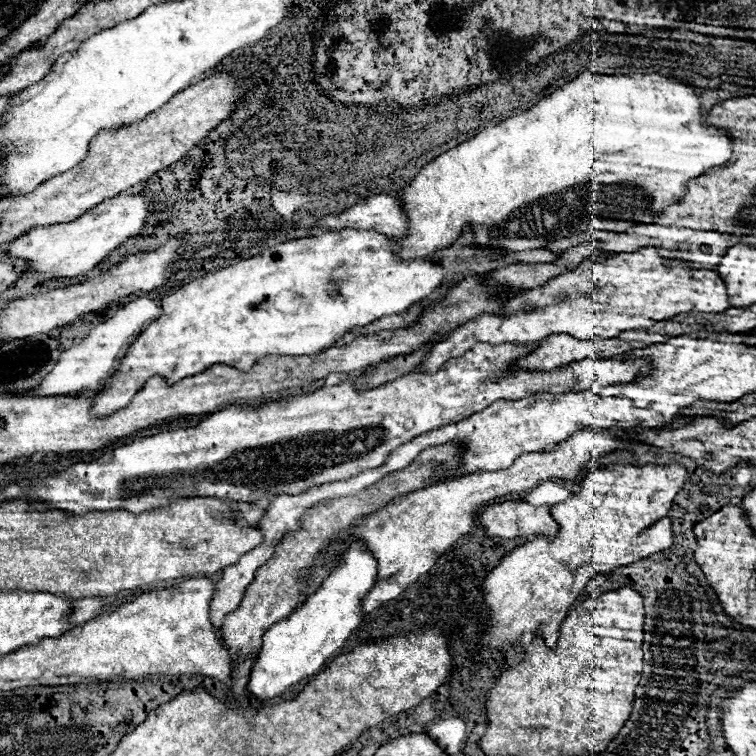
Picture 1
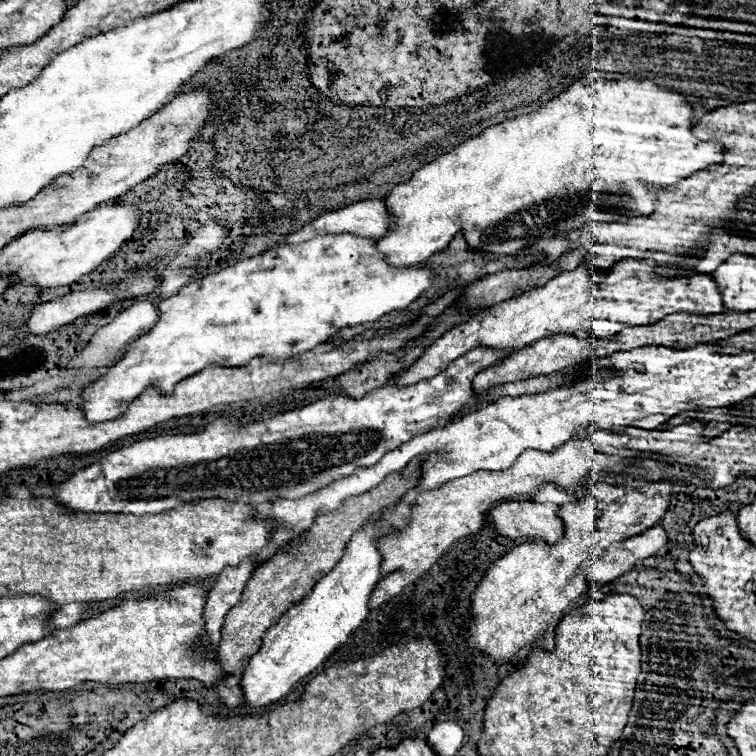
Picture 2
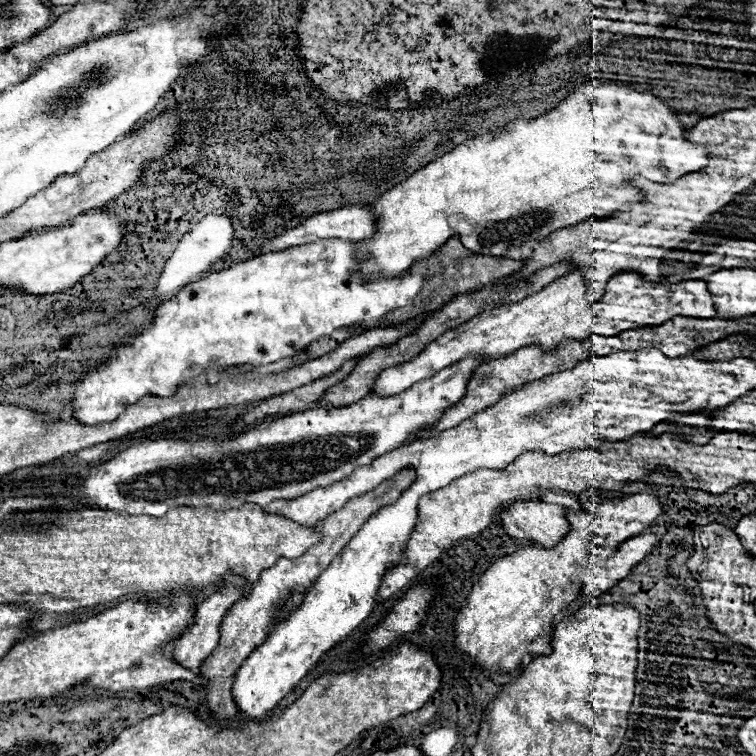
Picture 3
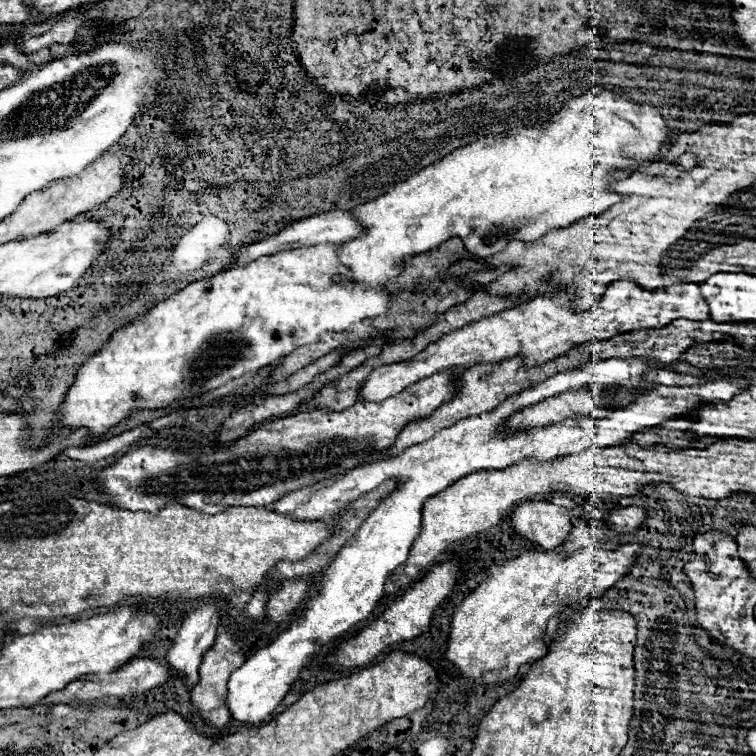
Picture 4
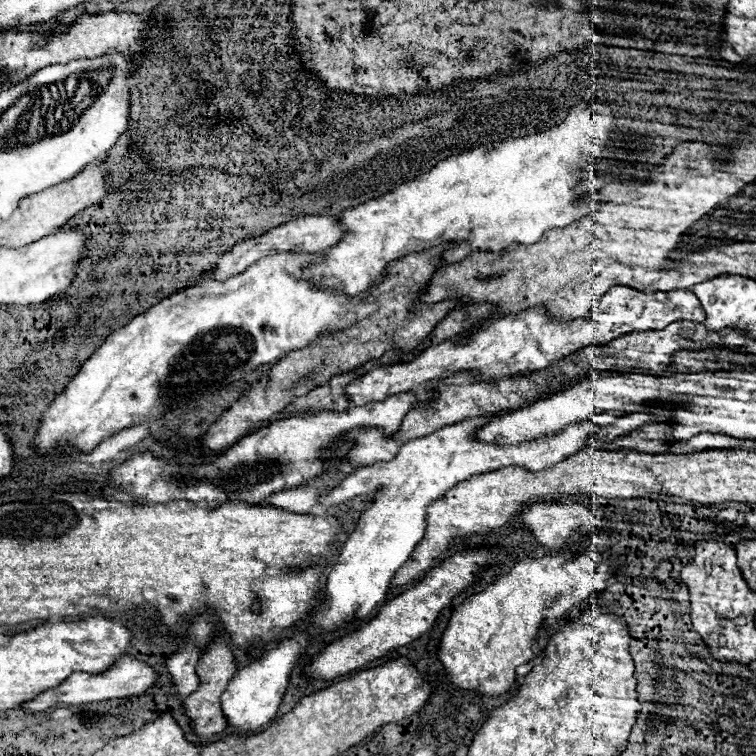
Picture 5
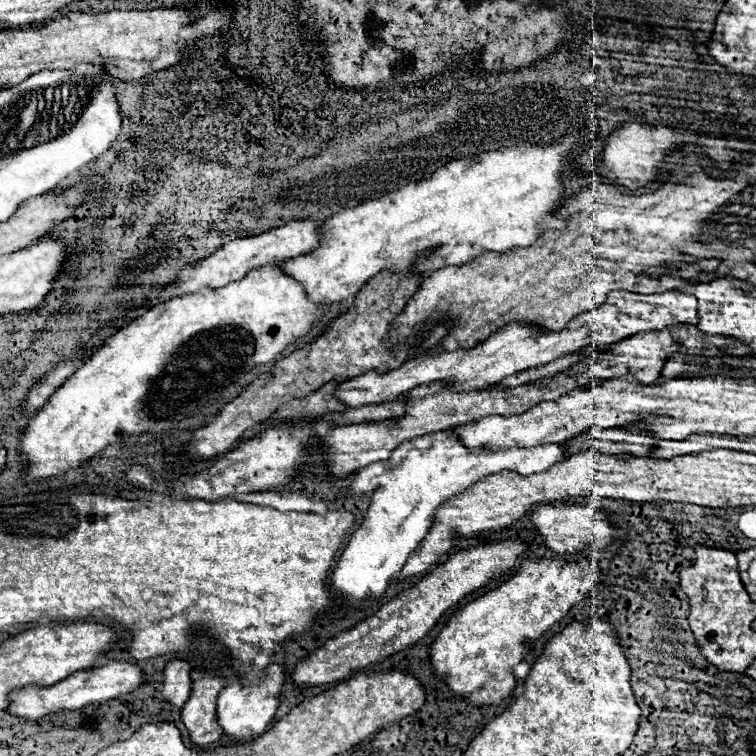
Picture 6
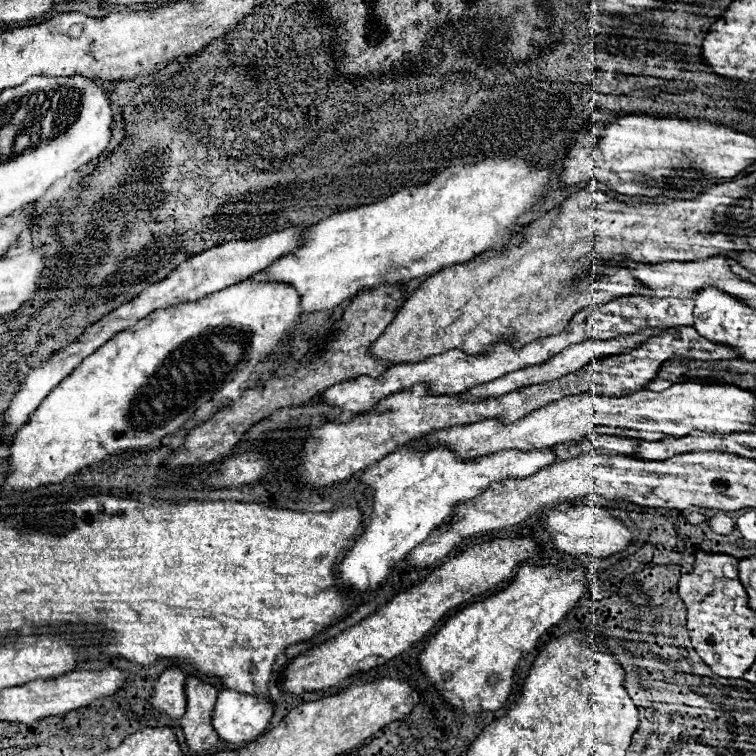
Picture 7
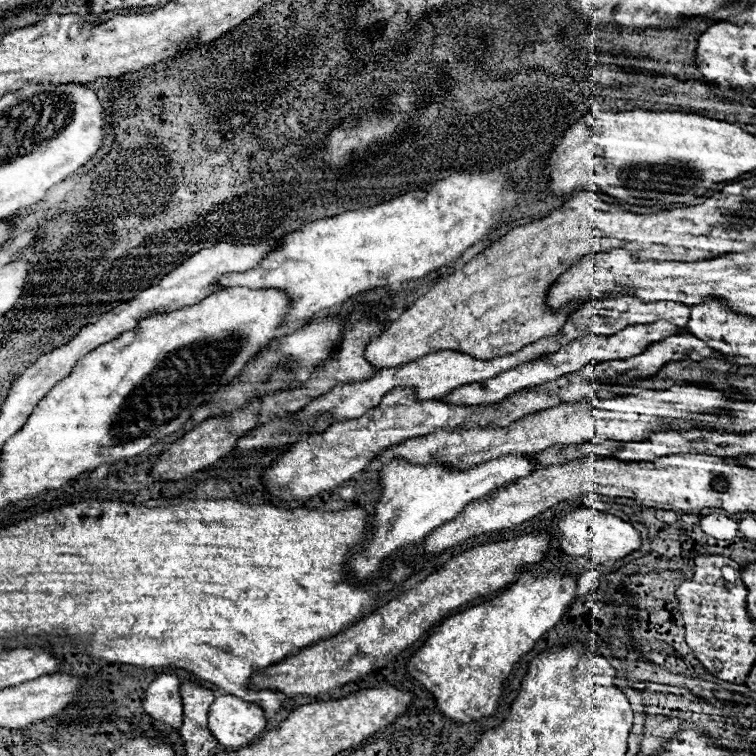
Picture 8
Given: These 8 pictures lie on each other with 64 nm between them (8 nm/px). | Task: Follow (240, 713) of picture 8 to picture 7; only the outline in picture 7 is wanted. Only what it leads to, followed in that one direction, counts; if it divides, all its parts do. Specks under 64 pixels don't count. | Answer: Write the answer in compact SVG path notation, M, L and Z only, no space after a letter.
M222 690L212 712L212 726L226 744L244 744L256 740L272 718L272 704L258 696L244 696L234 690Z

